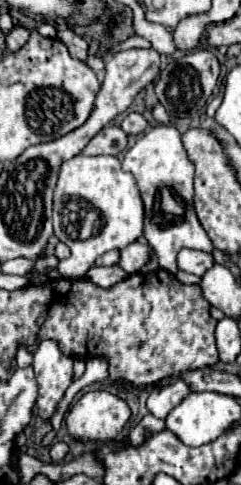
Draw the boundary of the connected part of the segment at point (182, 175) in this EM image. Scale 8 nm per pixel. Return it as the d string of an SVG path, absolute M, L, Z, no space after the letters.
M158 125L152 127L148 133L140 135L136 145L126 151L122 159L122 169L130 171L138 181L146 209L144 237L156 251L162 269L166 269L168 273L178 273L176 257L178 251L184 247L200 249L210 255L214 253L214 245L202 229L192 205L194 163L186 157L186 149L174 125Z

